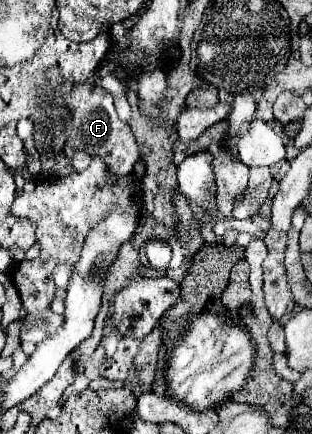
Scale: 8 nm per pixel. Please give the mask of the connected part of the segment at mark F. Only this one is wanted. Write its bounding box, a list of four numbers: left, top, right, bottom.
[67,82,139,176]

